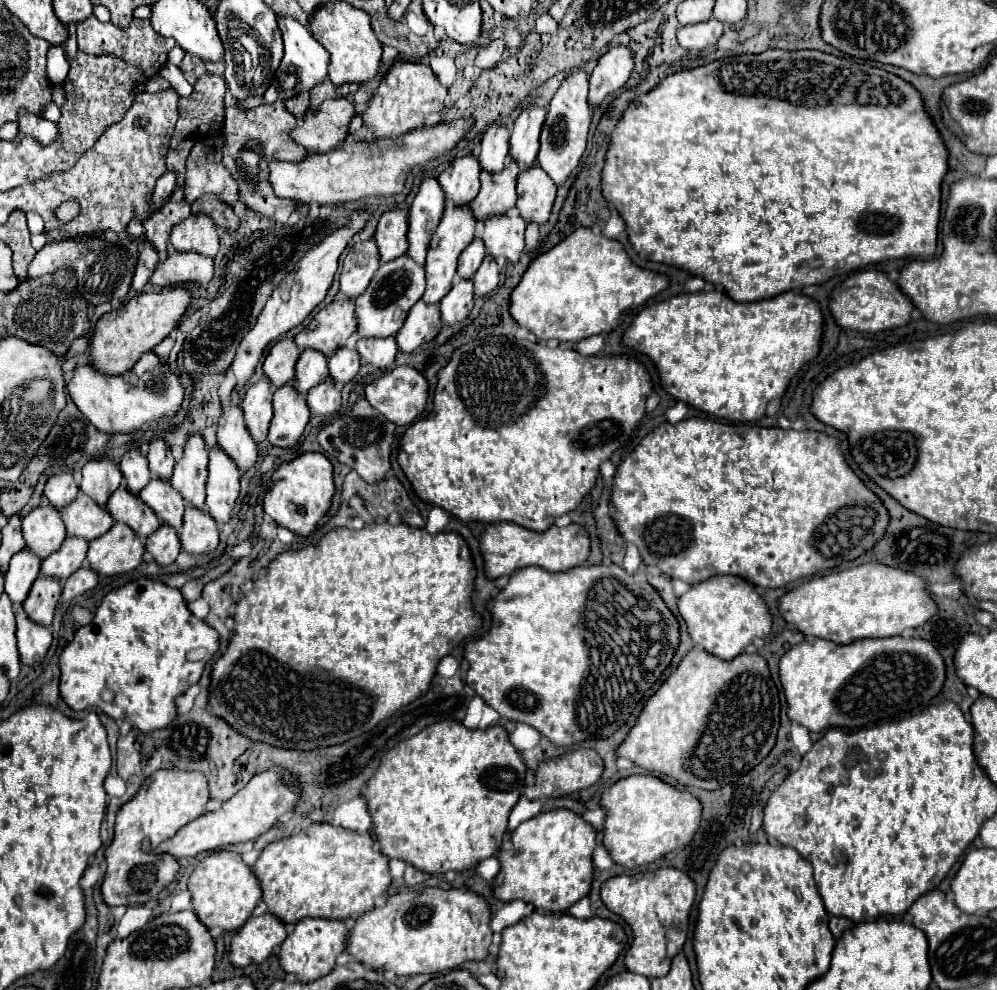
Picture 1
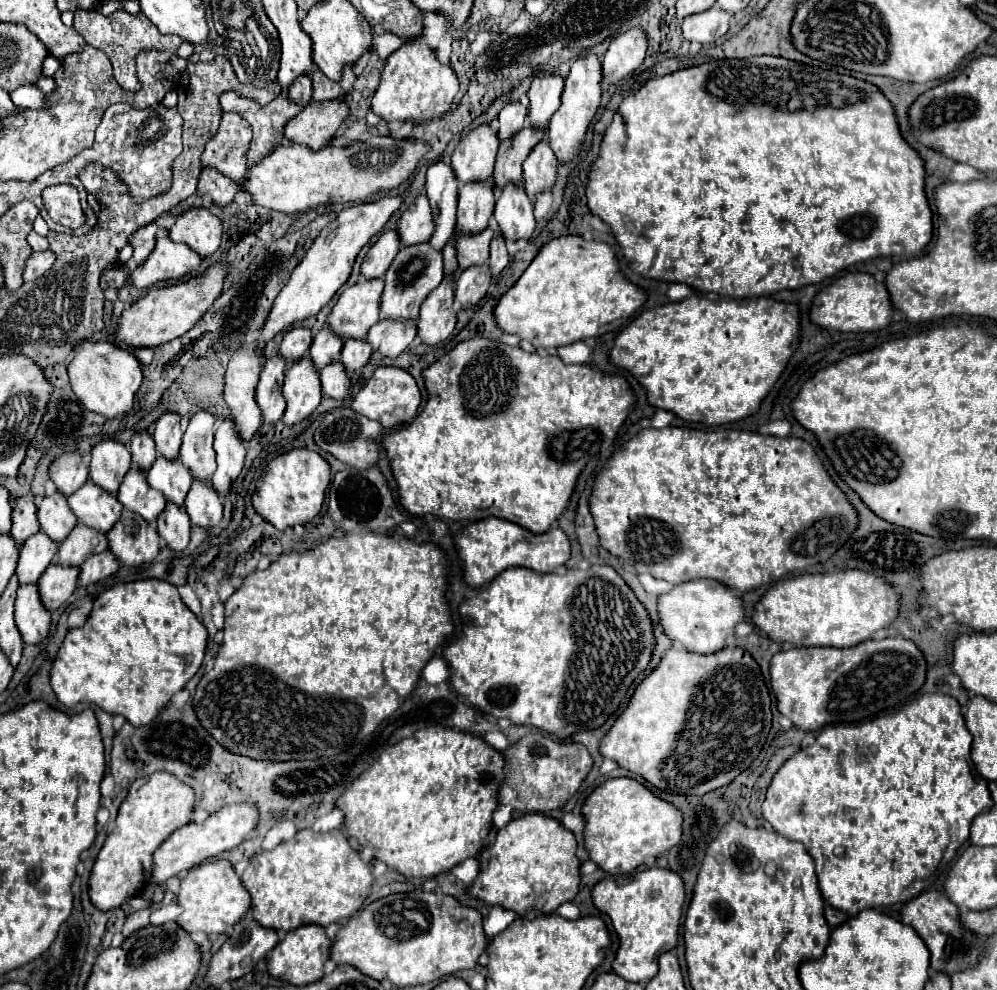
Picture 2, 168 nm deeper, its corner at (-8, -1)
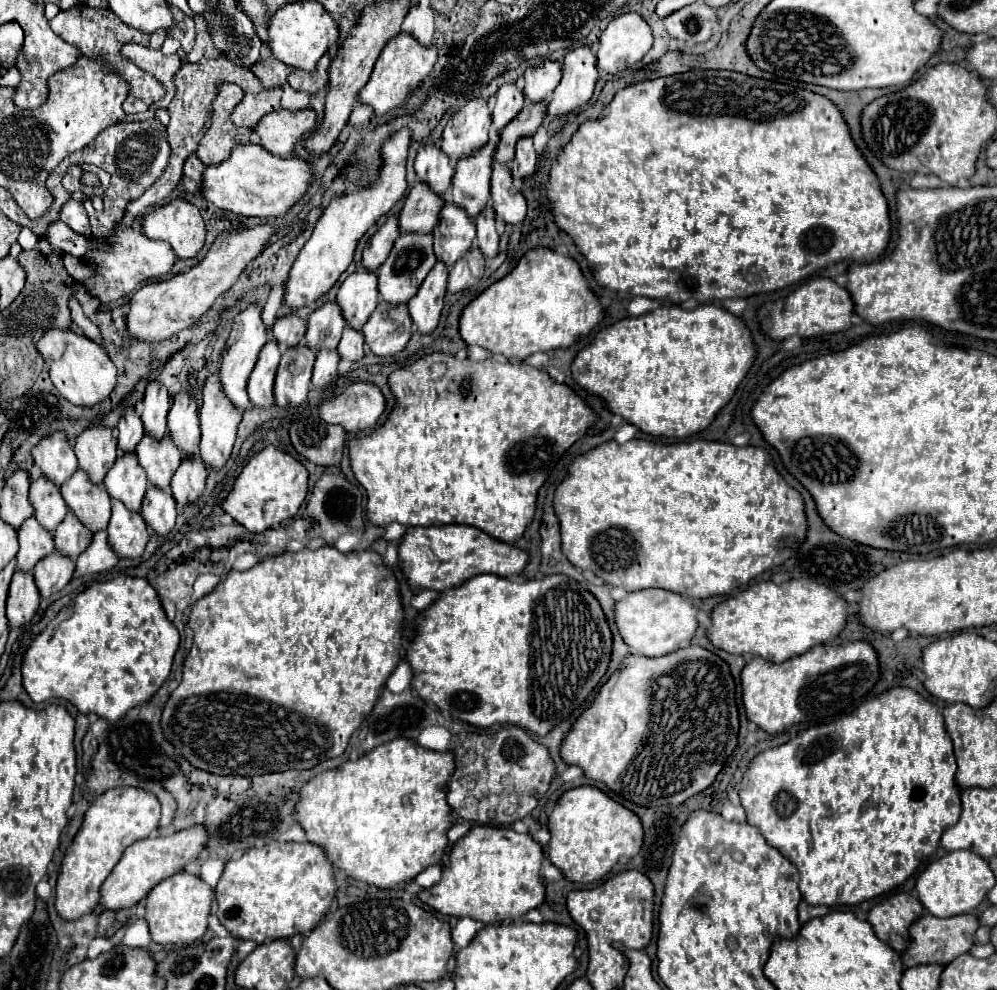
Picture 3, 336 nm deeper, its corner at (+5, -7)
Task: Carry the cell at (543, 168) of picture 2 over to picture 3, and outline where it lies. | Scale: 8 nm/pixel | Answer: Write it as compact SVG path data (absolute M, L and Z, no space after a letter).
M521 139L517 143L517 151L515 151L515 161L511 163L511 173L515 179L525 179L529 175L535 173L535 165L537 165L537 151L533 147L533 139Z

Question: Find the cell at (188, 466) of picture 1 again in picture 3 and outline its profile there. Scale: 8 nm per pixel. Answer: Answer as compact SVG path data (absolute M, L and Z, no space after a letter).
M185 391L173 399L169 411L169 437L185 457L197 455L199 447L199 407Z

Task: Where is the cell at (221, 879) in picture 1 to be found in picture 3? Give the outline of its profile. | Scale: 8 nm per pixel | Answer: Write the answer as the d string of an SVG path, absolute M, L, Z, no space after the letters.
M185 871L163 879L147 895L145 919L149 923L153 941L161 943L161 945L167 945L167 943L175 943L175 945L197 943L209 929L209 915L213 913L213 903L215 903L213 893L215 893L213 887L207 885L201 877L185 873Z

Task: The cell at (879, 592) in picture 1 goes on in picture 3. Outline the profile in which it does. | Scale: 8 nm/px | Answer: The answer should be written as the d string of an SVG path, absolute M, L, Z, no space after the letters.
M793 579L781 585L761 581L713 609L713 627L709 629L709 637L715 647L725 649L727 653L759 655L769 661L783 663L817 645L839 639L847 625L847 617L849 603L841 599L837 591L831 591L831 587L823 587L809 579Z

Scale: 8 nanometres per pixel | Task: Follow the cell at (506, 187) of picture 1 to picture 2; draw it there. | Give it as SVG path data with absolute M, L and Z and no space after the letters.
M524 127L516 135L500 143L494 167L494 183L498 189L502 189L508 181L522 185L522 163L534 149L534 145L544 137L546 137L544 129Z

